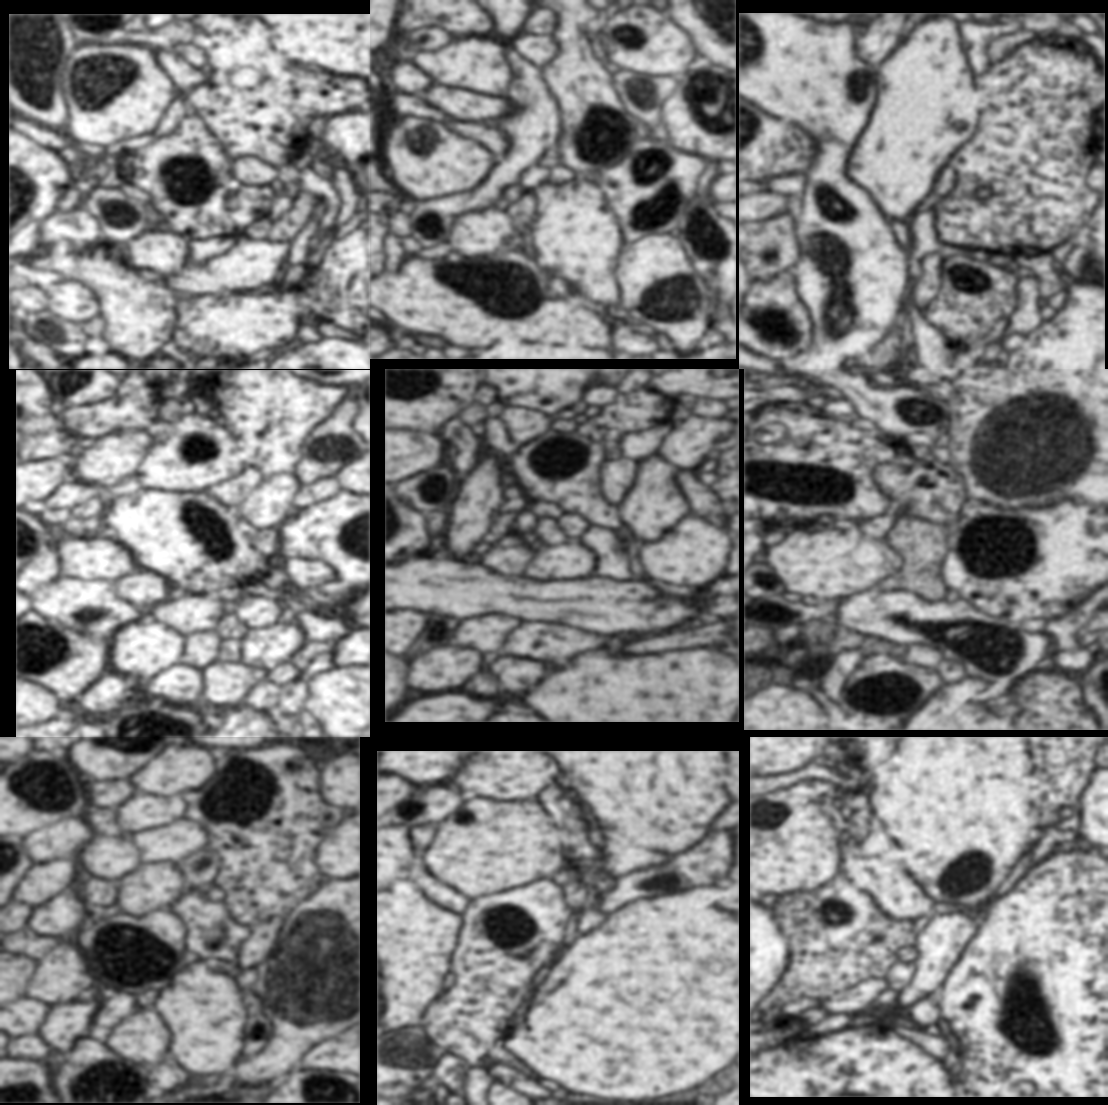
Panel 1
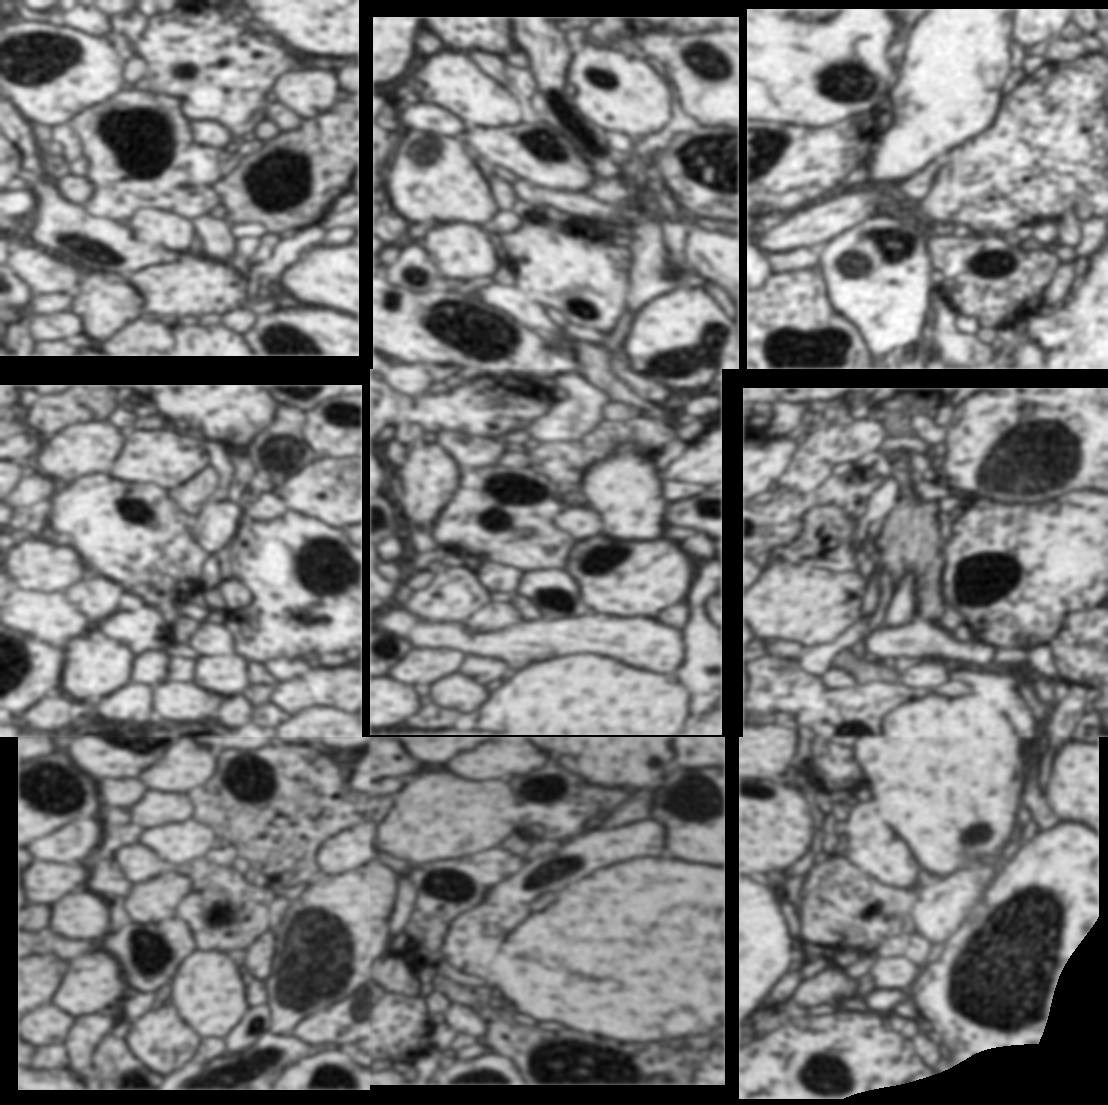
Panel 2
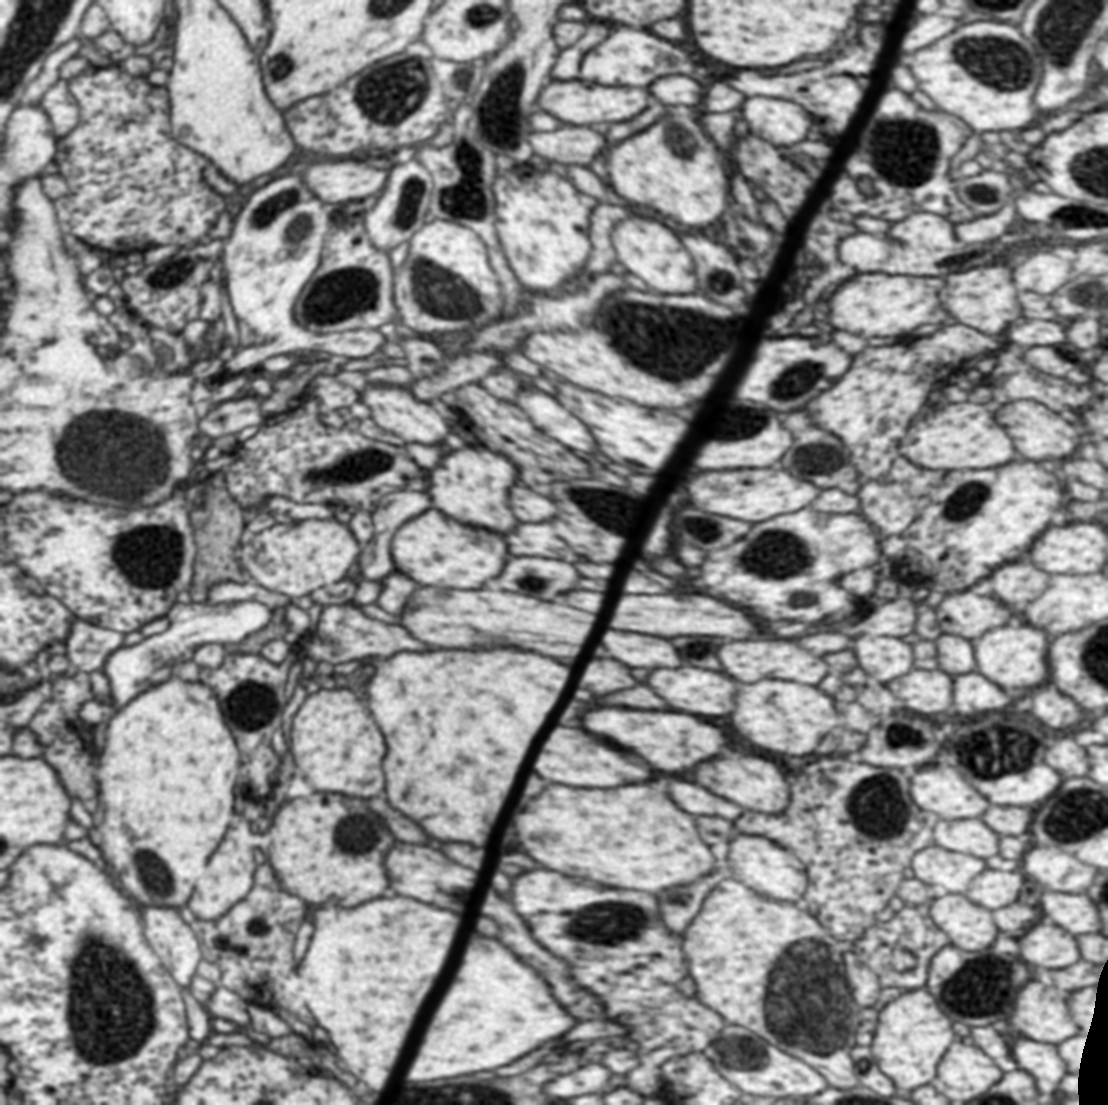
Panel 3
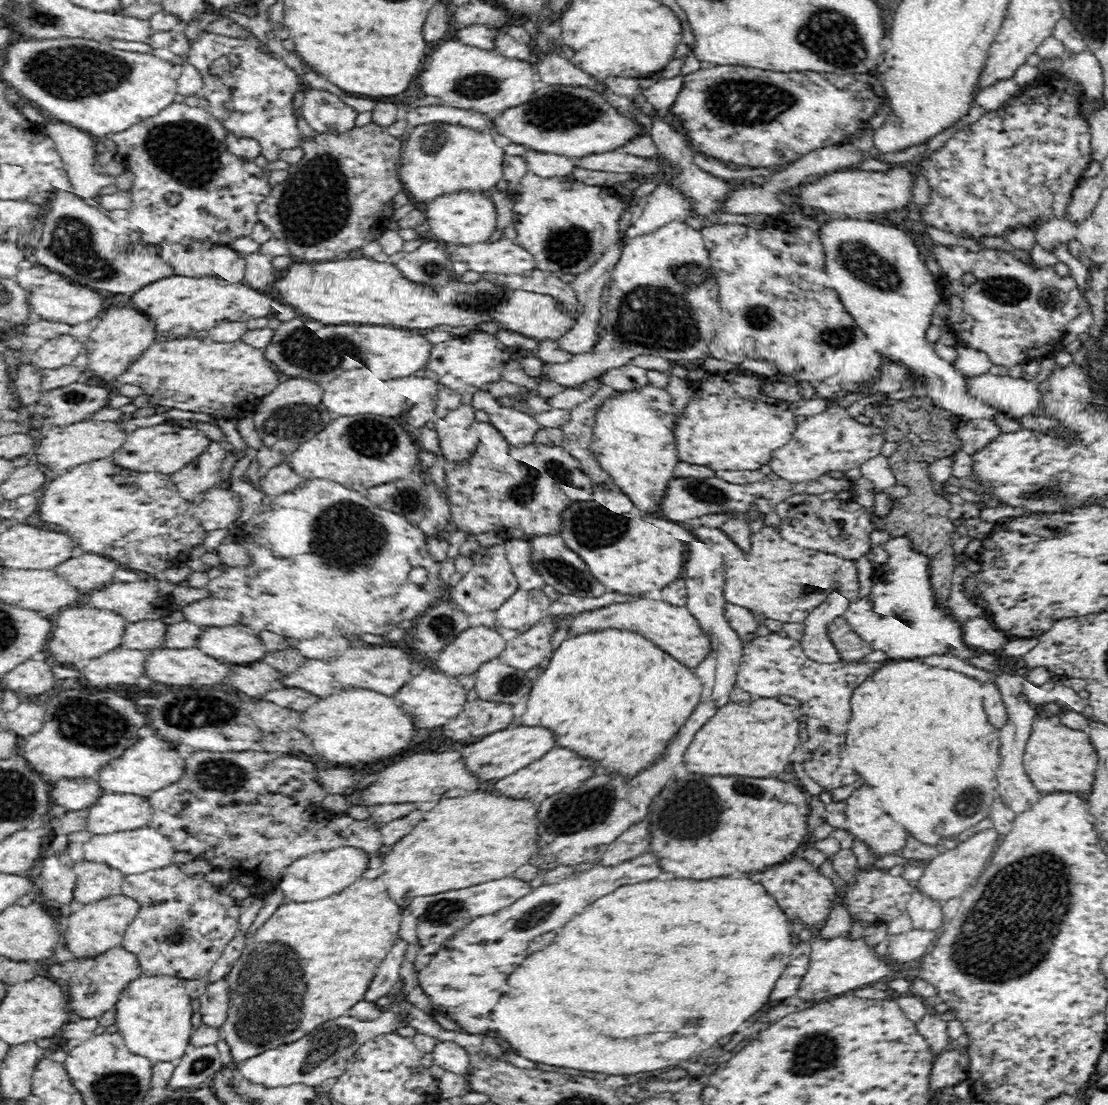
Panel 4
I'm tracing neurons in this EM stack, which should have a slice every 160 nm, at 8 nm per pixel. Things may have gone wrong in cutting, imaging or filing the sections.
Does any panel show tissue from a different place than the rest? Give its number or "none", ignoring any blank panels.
none

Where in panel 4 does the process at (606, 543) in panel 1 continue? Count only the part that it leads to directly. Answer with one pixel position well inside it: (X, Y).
(549, 558)

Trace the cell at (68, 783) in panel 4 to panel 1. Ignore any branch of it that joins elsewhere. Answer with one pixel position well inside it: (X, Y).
(103, 794)

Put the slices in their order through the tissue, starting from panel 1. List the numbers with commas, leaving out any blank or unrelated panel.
1, 3, 2, 4

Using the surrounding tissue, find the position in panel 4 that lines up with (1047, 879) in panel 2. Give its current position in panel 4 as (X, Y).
(1037, 857)

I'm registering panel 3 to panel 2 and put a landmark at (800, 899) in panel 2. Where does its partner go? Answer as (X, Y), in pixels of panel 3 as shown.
(288, 924)

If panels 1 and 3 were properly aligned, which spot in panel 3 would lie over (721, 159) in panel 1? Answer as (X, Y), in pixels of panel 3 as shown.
(395, 150)

